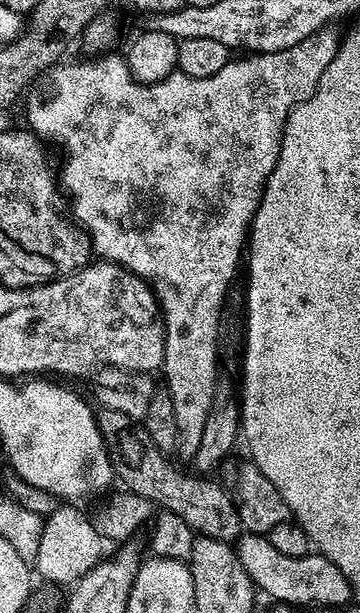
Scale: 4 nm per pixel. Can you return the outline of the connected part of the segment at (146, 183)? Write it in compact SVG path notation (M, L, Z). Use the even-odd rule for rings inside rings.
M326 26L320 28L313 36L303 38L303 42L299 42L295 46L291 46L287 50L275 50L274 52L258 52L256 54L242 55L242 60L237 58L230 59L227 66L223 66L223 70L219 70L216 74L211 74L211 78L191 78L187 74L183 74L180 70L172 72L163 82L155 82L154 84L140 84L138 80L133 79L131 70L125 65L124 55L117 54L97 54L92 58L85 58L89 60L73 60L70 64L66 62L58 62L48 69L47 77L49 76L49 97L46 100L33 100L25 108L25 120L27 123L28 131L32 132L34 136L40 138L42 141L48 142L50 145L58 144L59 147L65 151L65 161L61 164L61 172L59 168L59 184L63 189L64 195L67 197L68 207L71 209L71 216L74 221L83 229L86 236L89 238L92 251L97 252L102 261L119 264L121 267L127 269L128 272L134 272L140 280L145 281L146 284L152 288L153 293L157 296L157 307L159 309L159 315L161 317L161 323L165 326L165 362L163 365L163 373L165 372L165 384L164 387L169 393L171 402L175 406L175 422L177 423L177 452L180 455L185 455L185 458L191 458L195 454L195 450L199 450L199 442L203 438L203 426L207 422L207 414L211 414L211 406L213 405L213 395L217 389L217 381L219 379L219 373L217 373L217 335L221 332L221 307L225 304L225 295L229 292L229 287L233 284L233 279L237 276L237 263L242 263L243 253L247 248L247 237L251 231L251 225L253 222L253 216L257 212L257 207L261 201L261 195L265 189L265 183L267 178L271 174L271 170L275 170L275 162L279 158L279 150L281 149L281 139L283 138L283 130L285 129L285 123L287 118L293 109L298 104L302 104L307 98L311 98L311 94L315 94L315 90L319 86L319 82L323 78L323 70L327 70L327 66L331 66L331 58L335 58L337 48L341 45L342 37L337 36L336 27Z

